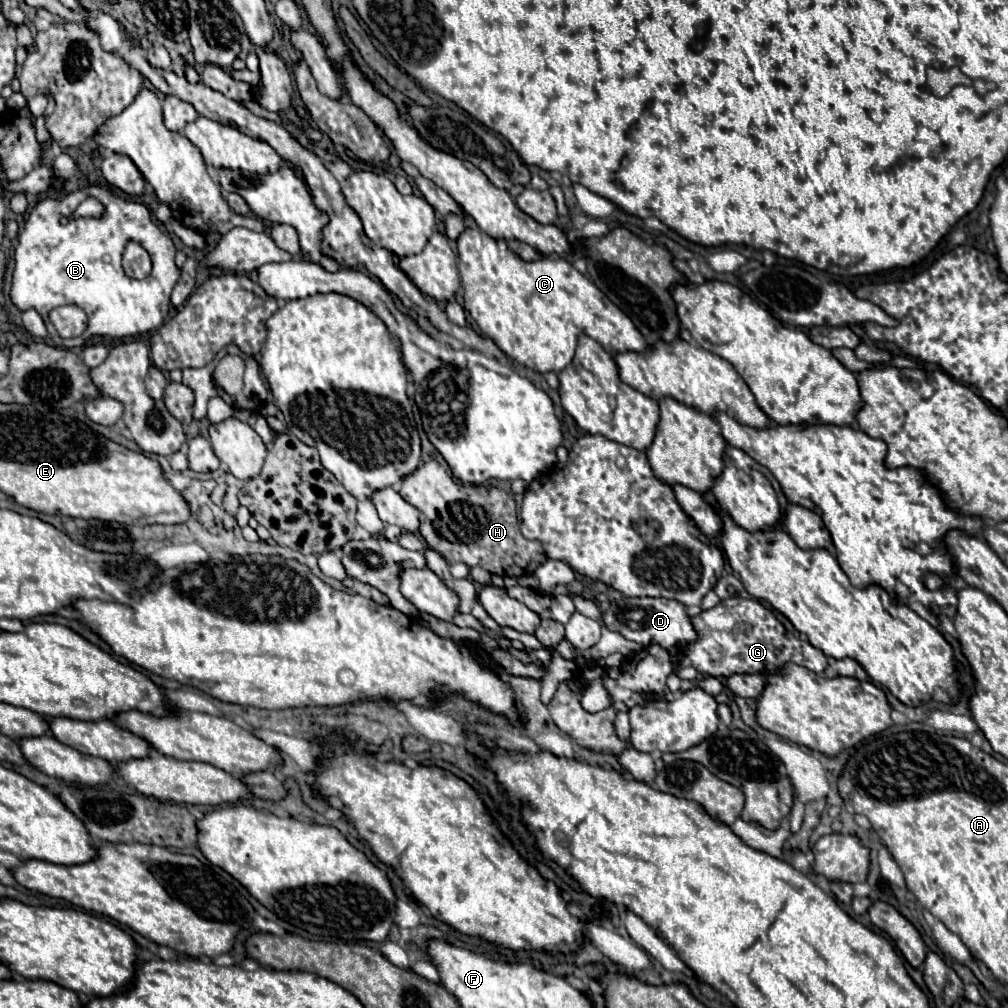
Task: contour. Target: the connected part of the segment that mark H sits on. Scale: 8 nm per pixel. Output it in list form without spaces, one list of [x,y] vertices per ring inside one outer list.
[[[436,460],[424,462],[416,472],[406,476],[400,486],[400,496],[416,506],[424,518],[434,524],[434,518],[444,522],[450,532],[468,546],[470,554],[476,560],[476,566],[482,566],[490,574],[498,576],[524,576],[534,574],[534,570],[546,560],[544,548],[538,540],[526,540],[518,532],[518,516],[516,504],[508,498],[506,490],[494,486],[472,486],[472,484],[458,484],[440,466]]]

